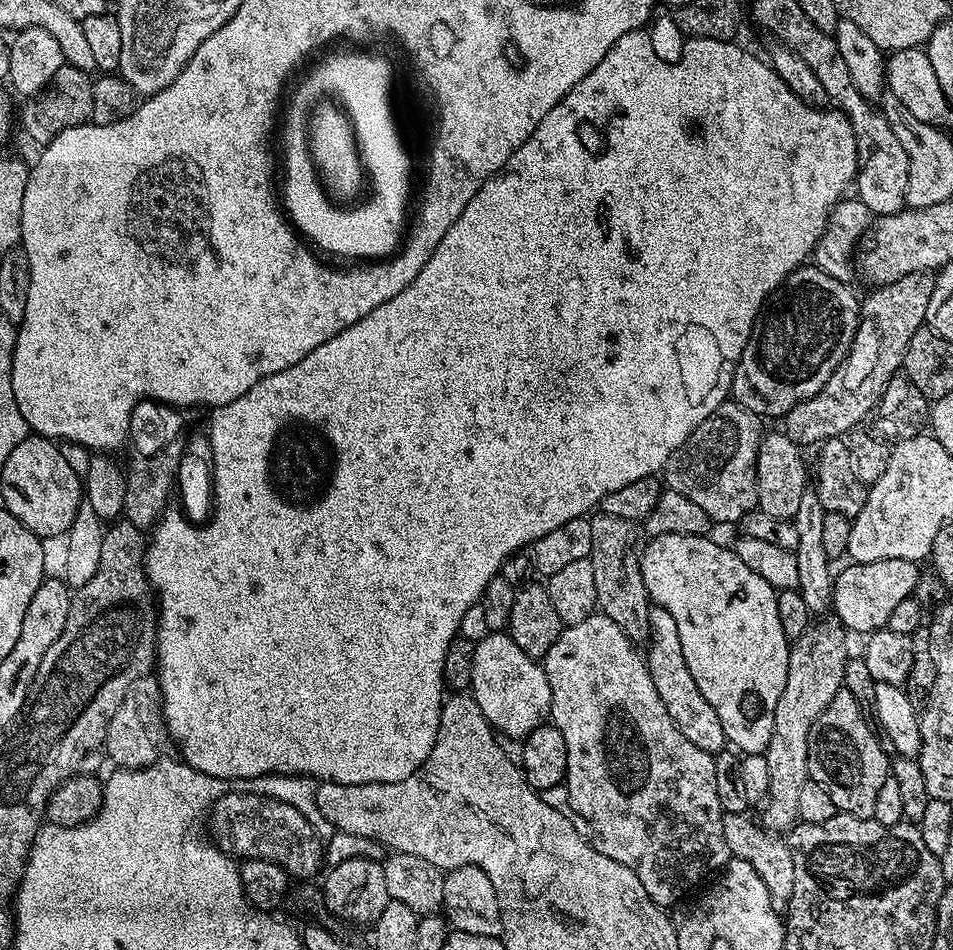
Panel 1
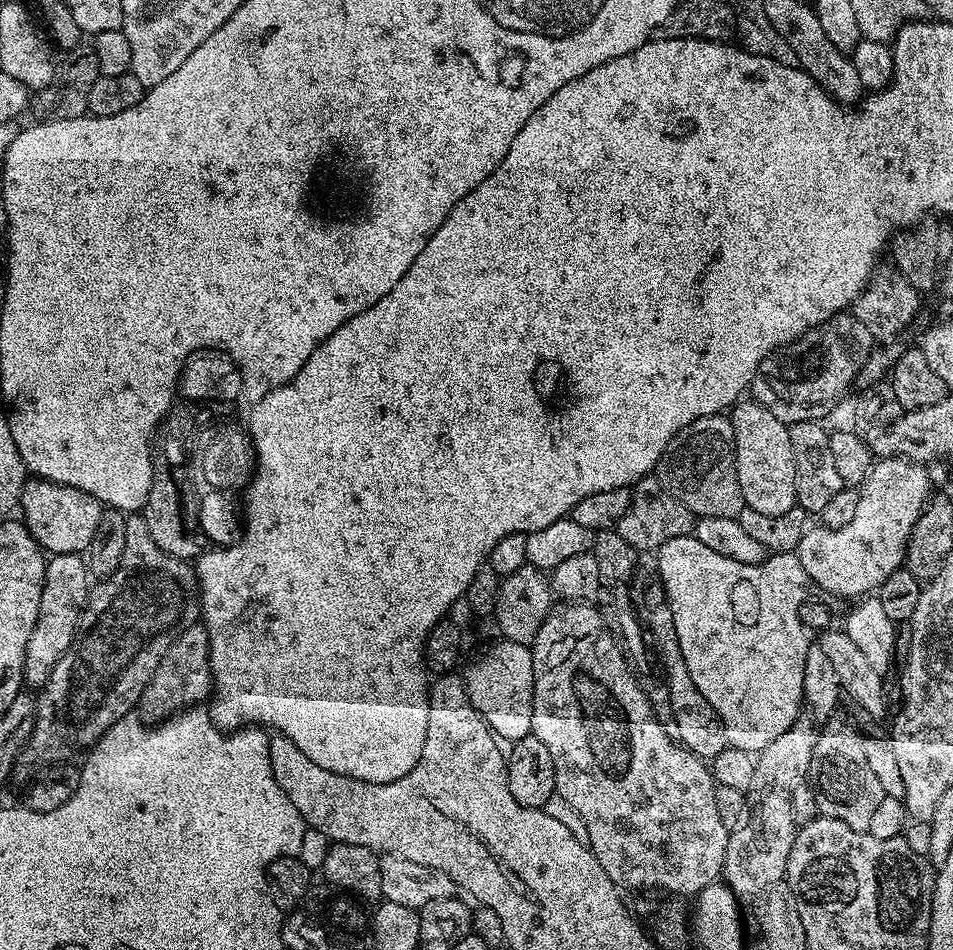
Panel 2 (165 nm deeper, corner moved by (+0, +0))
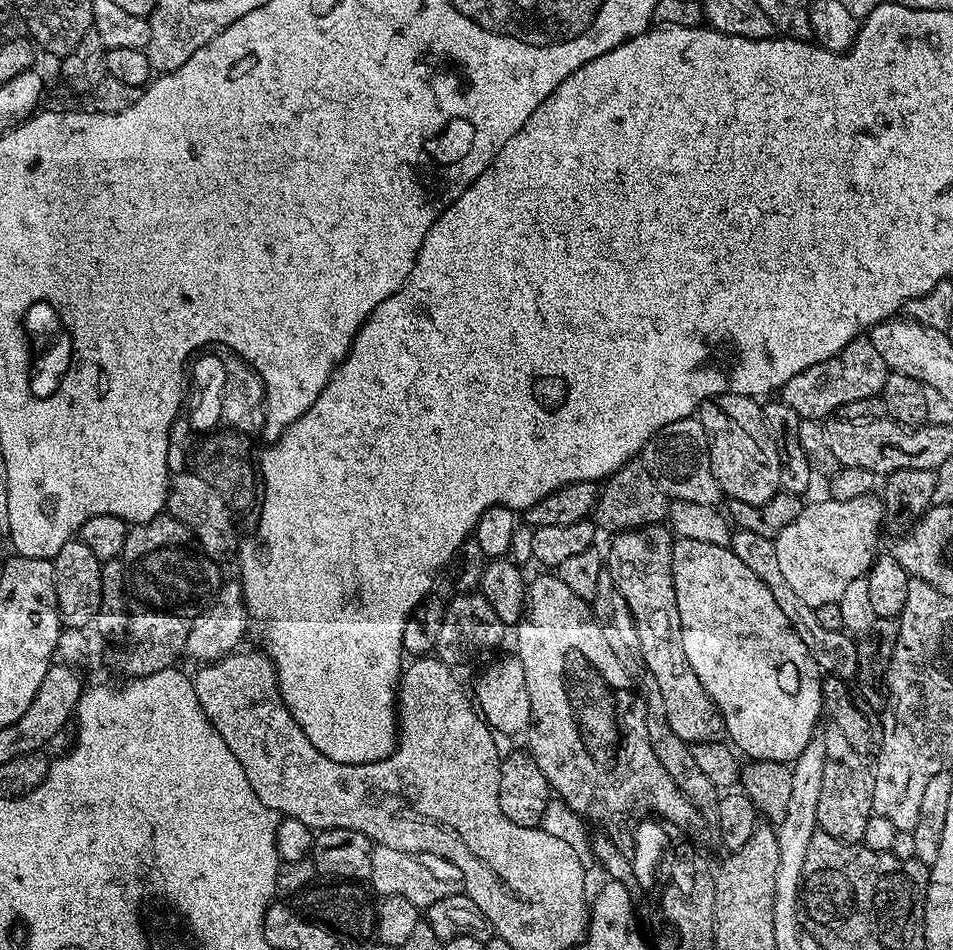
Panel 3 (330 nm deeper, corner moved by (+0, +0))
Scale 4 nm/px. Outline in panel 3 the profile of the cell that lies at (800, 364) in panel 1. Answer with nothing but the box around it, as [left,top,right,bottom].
[782,338,889,421]

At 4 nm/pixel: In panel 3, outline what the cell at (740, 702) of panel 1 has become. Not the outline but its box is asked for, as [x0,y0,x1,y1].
[672,539,824,762]

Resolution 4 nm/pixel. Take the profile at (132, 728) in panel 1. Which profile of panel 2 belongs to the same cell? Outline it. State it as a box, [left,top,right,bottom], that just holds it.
[138,622,212,722]

